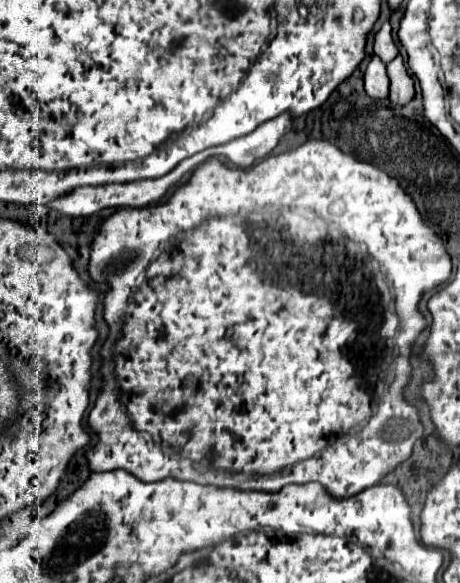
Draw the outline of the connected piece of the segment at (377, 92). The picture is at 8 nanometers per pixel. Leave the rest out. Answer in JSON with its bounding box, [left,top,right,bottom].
[363,56,389,98]

